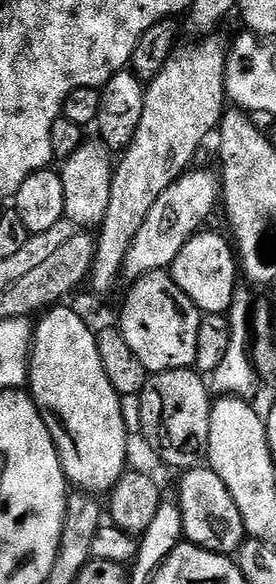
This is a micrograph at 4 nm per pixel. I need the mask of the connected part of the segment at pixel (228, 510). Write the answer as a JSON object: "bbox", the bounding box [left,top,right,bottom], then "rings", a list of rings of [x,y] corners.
{"bbox":[177,467,249,554],"rings":[[[210,467],[188,469],[182,477],[177,504],[183,520],[184,538],[210,553],[238,554],[249,534],[241,511],[237,511],[237,503],[233,503],[233,495],[229,495],[229,487],[221,483]]]}

